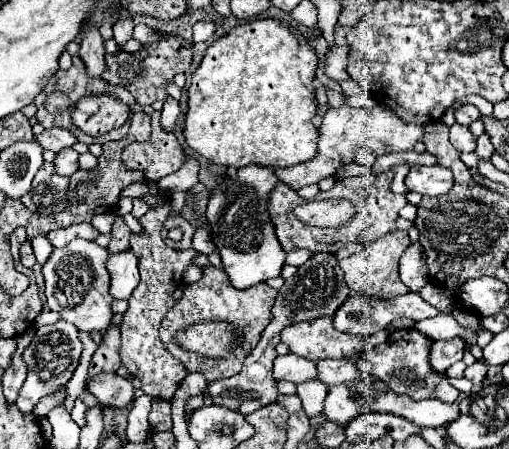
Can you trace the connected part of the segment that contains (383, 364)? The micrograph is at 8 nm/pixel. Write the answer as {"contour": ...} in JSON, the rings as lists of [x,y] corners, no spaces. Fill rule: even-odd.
{"contour":[[[398,329],[390,333],[386,343],[364,351],[358,359],[358,369],[366,375],[382,379],[394,393],[404,393],[412,399],[440,399],[454,403],[460,391],[448,383],[448,377],[444,373],[434,373],[434,369],[430,369],[430,345],[432,341],[420,335],[416,329]]]}

